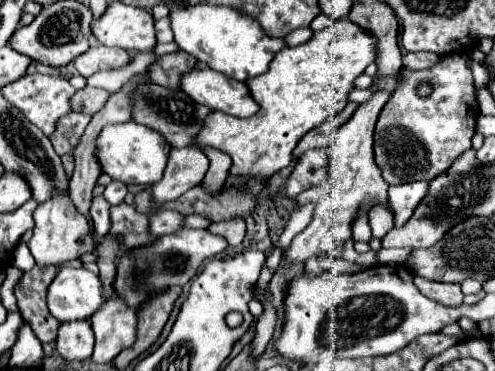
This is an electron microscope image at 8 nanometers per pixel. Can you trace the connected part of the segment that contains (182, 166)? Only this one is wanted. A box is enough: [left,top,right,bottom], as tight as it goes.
[151,147,209,211]

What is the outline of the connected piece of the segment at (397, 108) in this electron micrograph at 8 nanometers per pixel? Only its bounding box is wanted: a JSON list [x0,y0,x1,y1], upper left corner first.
[375,53,479,185]

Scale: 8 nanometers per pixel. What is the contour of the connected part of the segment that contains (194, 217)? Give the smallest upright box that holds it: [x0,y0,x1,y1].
[183,214,211,229]

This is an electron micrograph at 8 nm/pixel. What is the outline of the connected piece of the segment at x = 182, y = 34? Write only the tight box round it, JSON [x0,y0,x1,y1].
[169,1,287,81]

